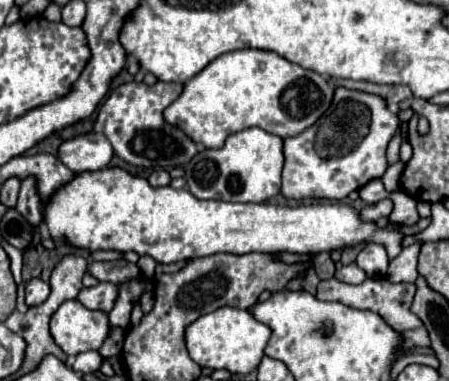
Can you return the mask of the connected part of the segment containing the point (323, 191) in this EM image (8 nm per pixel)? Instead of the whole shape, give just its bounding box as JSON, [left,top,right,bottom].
[282,86,400,200]

